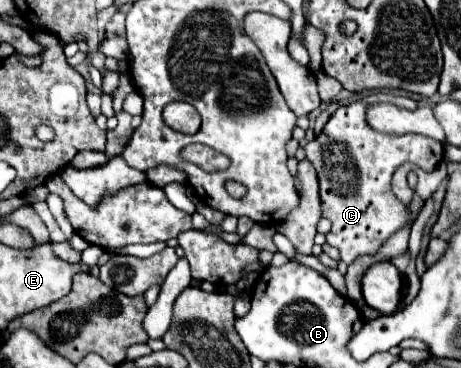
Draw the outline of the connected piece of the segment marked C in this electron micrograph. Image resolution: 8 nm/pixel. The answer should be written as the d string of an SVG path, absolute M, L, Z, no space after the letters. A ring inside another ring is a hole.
M369 94L347 106L337 108L323 132L307 142L305 160L309 160L319 176L319 196L321 196L321 216L331 220L331 232L327 234L327 244L341 252L341 262L351 264L361 254L375 254L383 240L393 232L403 228L407 220L417 214L421 204L415 204L409 212L399 198L391 192L393 172L405 164L419 164L425 172L433 172L443 160L443 144L427 136L385 136L375 132L365 122L365 110L375 102L391 102L407 110L415 110L417 102L405 96L393 94ZM355 162L355 174L353 174ZM355 176L355 186L353 186Z

